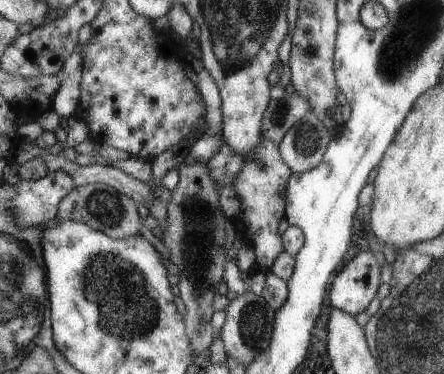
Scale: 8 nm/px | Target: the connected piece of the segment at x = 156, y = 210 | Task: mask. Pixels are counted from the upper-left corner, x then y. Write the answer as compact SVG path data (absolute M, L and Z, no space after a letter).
M61 154L43 157L50 172L64 170L73 177L77 186L86 184L106 184L112 189L119 190L123 196L133 199L138 204L144 204L149 214L157 221L165 221L167 216L166 204L160 202L147 184L132 178L128 174L113 168L112 166L101 166L92 164L90 166L80 166L76 162L65 159Z

